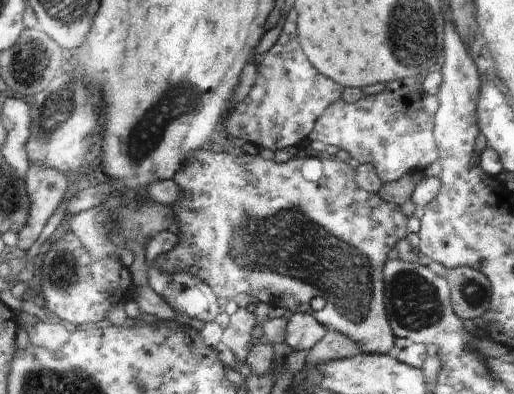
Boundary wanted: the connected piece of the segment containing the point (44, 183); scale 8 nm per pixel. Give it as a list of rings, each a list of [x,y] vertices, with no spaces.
[[[29,164],[25,182],[27,196],[31,198],[31,216],[27,218],[25,226],[17,232],[16,246],[20,250],[27,251],[37,242],[49,216],[52,216],[59,206],[67,182],[63,172],[59,172],[57,168],[39,164]]]

